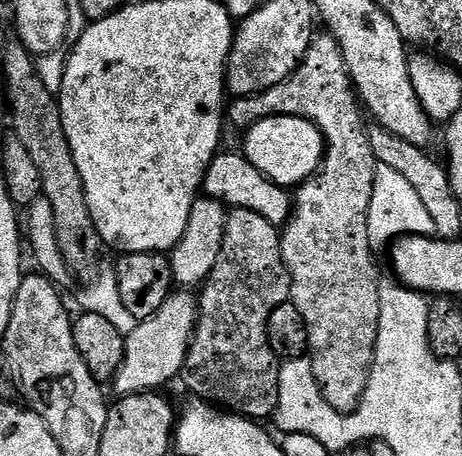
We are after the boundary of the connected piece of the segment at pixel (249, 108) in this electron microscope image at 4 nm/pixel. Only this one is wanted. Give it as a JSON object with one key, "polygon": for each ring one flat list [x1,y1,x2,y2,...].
{"polygon":[[331,33,313,36,308,56,293,71,287,81,278,87,270,87,250,97,237,97,227,106,229,118,248,117,259,119,279,115,281,117,305,117,320,129,325,143,324,160,314,176,308,178,294,193,294,208,280,235,280,250,288,277,292,281,291,304,298,307,298,315,306,323,312,374,320,388,320,394,340,413,352,413,366,391,372,360,376,354,378,323,380,322,380,291,376,285,376,265,372,262,374,242,368,230,370,199,374,195,378,162,368,142,369,130,364,129,360,118,362,105,354,92,351,77,344,67,340,45]]}

